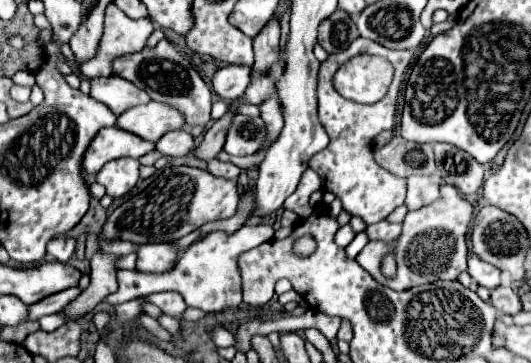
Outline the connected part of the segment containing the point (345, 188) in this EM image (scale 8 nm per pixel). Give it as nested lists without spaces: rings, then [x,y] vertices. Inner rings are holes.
[[[356,38],[348,48],[336,52],[336,54],[330,54],[328,60],[320,64],[318,118],[330,136],[330,144],[310,158],[310,168],[322,178],[324,188],[334,192],[342,200],[344,210],[348,210],[354,216],[360,216],[366,224],[384,220],[394,208],[404,204],[404,198],[406,198],[406,180],[396,178],[394,174],[388,174],[384,168],[380,168],[376,164],[374,152],[372,152],[372,140],[382,130],[392,130],[392,126],[394,126],[398,88],[400,88],[404,70],[408,68],[410,60],[412,60],[412,52],[408,52],[408,50],[390,50],[390,48],[384,48],[378,42],[372,42],[368,38]],[[362,52],[384,56],[396,68],[394,82],[392,82],[388,94],[380,102],[370,104],[370,106],[348,102],[346,98],[340,98],[340,94],[336,94],[332,90],[332,74],[340,68],[340,62],[346,62],[348,58],[362,54]]]

